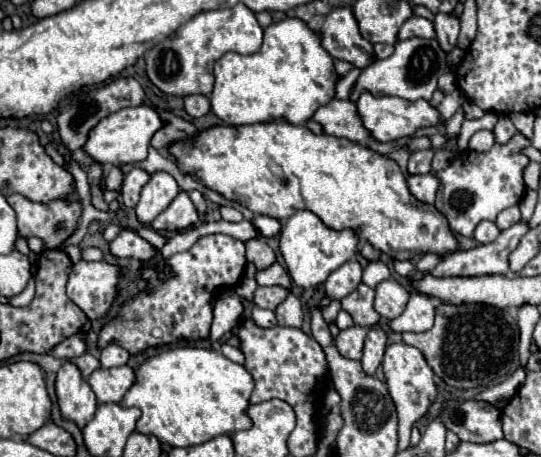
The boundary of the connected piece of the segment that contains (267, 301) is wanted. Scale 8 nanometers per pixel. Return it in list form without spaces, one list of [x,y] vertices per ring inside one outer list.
[[[259,286],[253,302],[261,308],[275,310],[287,296],[289,296],[289,290],[283,288],[283,286]]]

